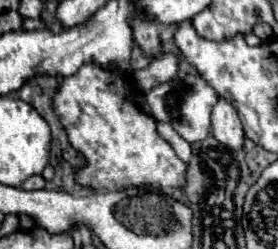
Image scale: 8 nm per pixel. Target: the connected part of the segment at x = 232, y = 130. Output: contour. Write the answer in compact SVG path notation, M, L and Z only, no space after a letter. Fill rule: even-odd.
M218 101L218 105L214 105L214 113L212 113L212 133L214 137L226 145L232 151L240 151L244 147L244 129L242 129L242 121L234 109L234 105L230 105L228 101Z

